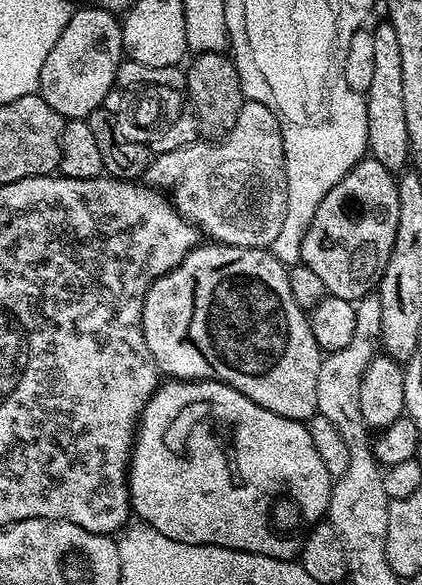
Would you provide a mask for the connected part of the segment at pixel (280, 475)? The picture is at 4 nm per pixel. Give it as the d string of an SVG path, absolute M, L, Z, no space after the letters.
M165 380L149 397L141 412L139 425L135 430L135 441L131 451L131 465L127 475L129 483L129 504L134 515L142 518L146 527L160 532L171 540L200 546L222 546L228 550L242 550L248 554L262 554L268 558L293 560L300 555L305 535L326 517L329 509L329 494L333 490L329 467L319 456L313 442L310 427L294 418L284 418L259 404L255 404L243 392L231 388L225 382L212 380Z

